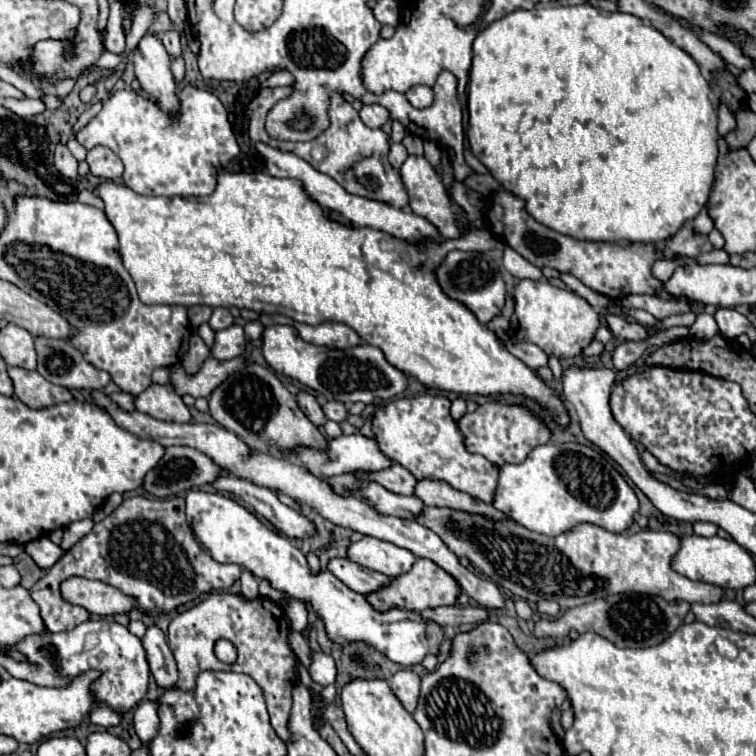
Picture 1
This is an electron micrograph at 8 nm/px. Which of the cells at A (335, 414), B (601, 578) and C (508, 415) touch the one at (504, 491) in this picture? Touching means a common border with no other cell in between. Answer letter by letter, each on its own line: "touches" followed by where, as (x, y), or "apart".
A: apart
B: touches (564, 531)
C: touches (526, 457)

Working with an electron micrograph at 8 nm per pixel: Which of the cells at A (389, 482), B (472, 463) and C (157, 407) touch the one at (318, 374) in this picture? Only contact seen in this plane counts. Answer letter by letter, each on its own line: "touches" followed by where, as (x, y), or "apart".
A: apart
B: touches (390, 400)
C: apart

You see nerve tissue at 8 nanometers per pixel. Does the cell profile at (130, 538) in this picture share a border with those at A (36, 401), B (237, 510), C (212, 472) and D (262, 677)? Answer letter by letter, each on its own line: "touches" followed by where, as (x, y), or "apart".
A: apart
B: touches (201, 546)
C: touches (163, 497)
D: touches (218, 591)

